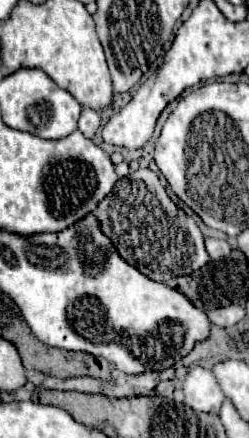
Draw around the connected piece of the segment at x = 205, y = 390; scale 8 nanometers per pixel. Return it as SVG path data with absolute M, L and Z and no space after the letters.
M195 367L185 377L185 405L191 407L195 413L219 413L221 403L225 399L213 371Z

